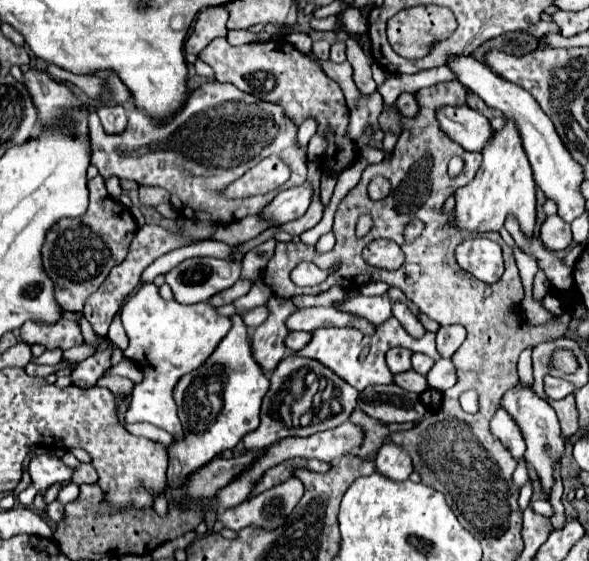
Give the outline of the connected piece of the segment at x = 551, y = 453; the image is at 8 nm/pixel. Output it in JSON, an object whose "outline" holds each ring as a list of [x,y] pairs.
{"outline":[[[515,385],[509,393],[505,393],[501,405],[521,427],[521,433],[523,433],[525,443],[527,443],[525,461],[535,467],[535,471],[539,473],[539,479],[543,483],[543,489],[549,493],[551,485],[553,485],[553,465],[565,451],[565,443],[561,439],[559,421],[557,421],[557,415],[553,413],[553,407],[545,399],[537,397],[533,389],[525,389],[521,385]]]}

